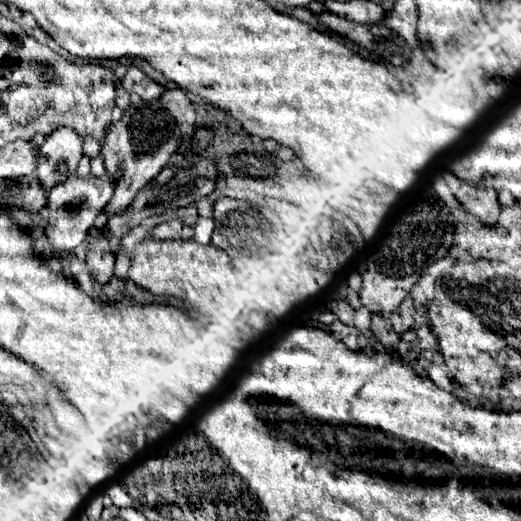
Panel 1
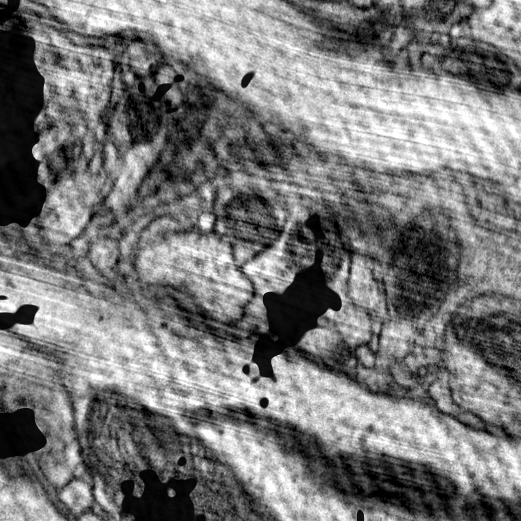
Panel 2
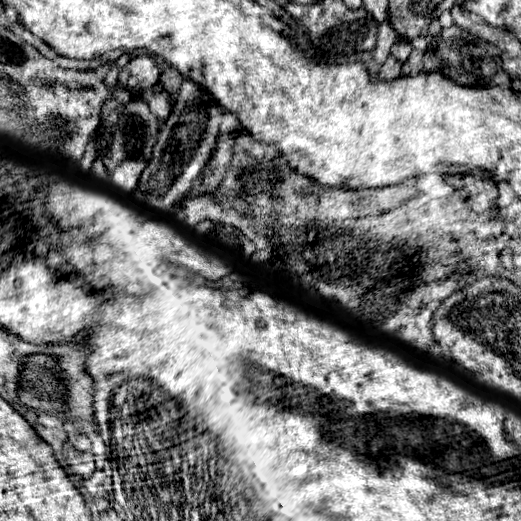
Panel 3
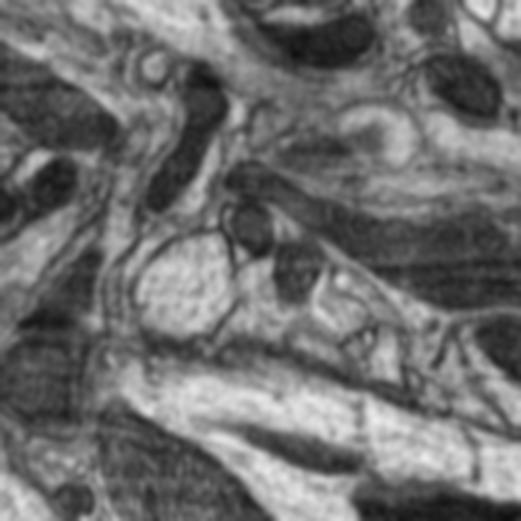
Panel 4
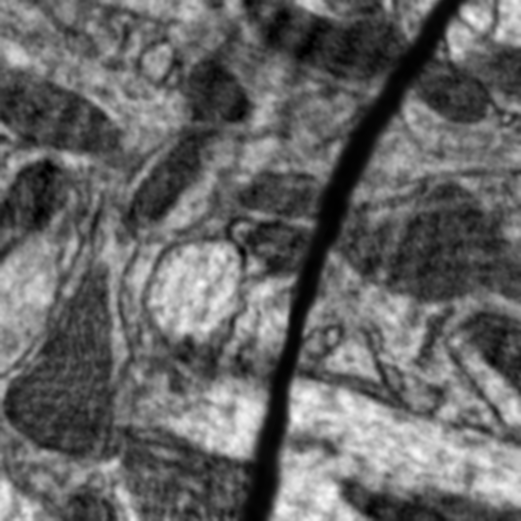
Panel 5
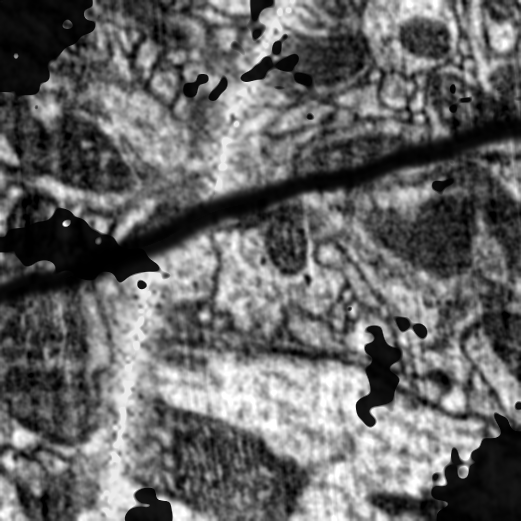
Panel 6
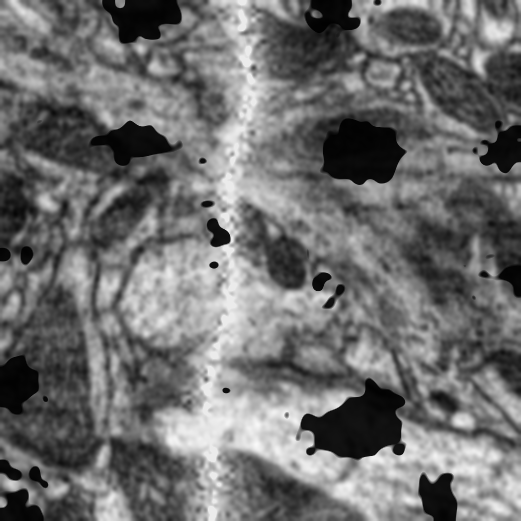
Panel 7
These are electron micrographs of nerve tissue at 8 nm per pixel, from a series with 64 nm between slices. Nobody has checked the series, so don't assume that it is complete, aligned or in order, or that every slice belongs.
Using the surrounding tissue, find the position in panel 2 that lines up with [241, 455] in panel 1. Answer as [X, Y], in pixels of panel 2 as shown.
[253, 479]

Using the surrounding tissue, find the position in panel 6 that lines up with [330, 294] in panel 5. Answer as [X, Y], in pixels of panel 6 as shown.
[351, 264]

